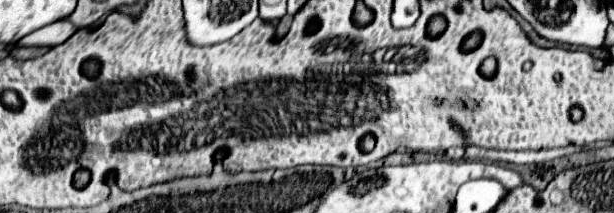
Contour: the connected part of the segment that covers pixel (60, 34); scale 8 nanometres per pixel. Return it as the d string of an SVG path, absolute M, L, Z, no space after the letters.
M55 21L53 25L45 25L45 27L33 31L31 35L25 35L17 45L19 47L57 47L57 45L65 43L75 31L77 31L77 27L73 23Z

